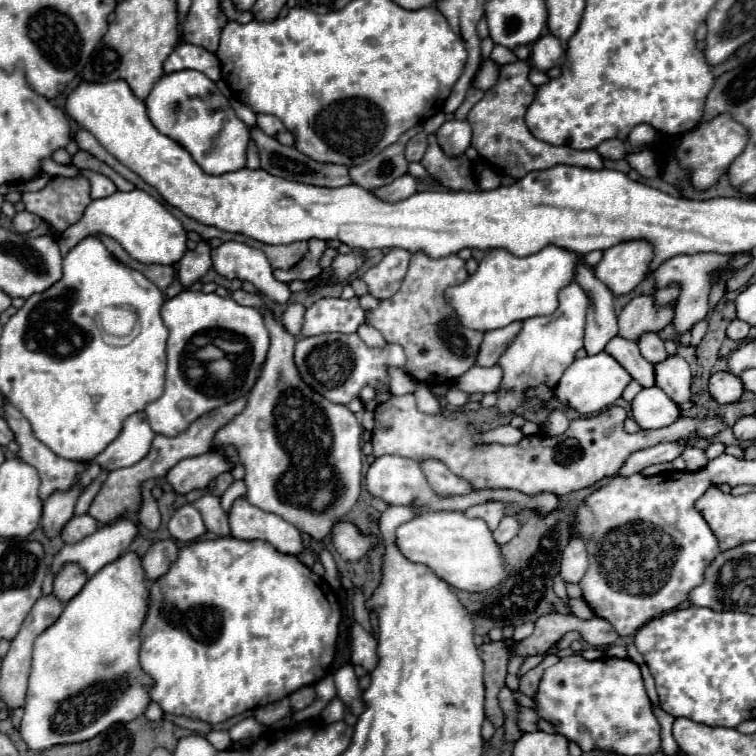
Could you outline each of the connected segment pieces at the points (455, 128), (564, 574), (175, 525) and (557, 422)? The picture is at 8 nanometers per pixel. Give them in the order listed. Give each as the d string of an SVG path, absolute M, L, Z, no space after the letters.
M447 121L437 129L437 141L447 157L459 157L471 145L471 127L467 121Z
M571 537L561 559L561 571L559 571L561 579L565 583L579 583L587 571L587 565L589 563L587 563L585 541L581 537Z
M191 503L179 507L175 511L175 515L171 517L171 521L169 521L169 533L171 533L171 537L181 541L181 543L197 541L205 531L207 531L205 523L203 523L199 511Z
M553 411L549 415L549 419L547 419L547 423L543 425L543 435L559 437L559 435L563 435L567 431L567 427L569 427L567 415L563 411Z

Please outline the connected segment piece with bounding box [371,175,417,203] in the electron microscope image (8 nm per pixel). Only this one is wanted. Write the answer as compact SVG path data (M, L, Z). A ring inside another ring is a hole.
M403 175L403 177L399 177L399 179L395 179L391 185L377 187L377 189L373 189L371 193L373 193L377 199L381 199L381 201L395 203L395 201L407 199L407 197L413 195L415 191L417 191L417 181L415 181L415 177Z

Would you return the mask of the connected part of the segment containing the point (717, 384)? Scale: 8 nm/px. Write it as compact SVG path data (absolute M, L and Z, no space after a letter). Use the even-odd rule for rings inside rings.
M713 373L709 379L709 393L717 403L741 401L745 387L743 381L731 373Z

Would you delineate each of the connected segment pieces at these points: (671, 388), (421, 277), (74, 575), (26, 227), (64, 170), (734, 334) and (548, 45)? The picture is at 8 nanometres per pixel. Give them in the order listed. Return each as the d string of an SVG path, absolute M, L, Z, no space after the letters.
M669 355L663 363L655 365L655 385L663 389L683 411L693 407L691 371L687 361L679 355Z
M417 251L411 257L401 289L391 299L379 301L379 307L367 313L367 323L373 325L387 343L403 347L407 357L405 373L417 383L441 385L457 379L475 365L475 351L479 351L479 339L483 339L483 333L463 329L443 297L447 287L459 285L465 279L465 261L459 255L453 253L433 259L423 251Z
M67 565L57 577L55 577L55 583L53 583L53 595L65 605L69 603L81 589L83 585L87 583L87 577L83 575L83 571L77 567L77 565Z
M21 211L13 217L13 229L17 233L29 233L41 225L41 219L37 215L31 215L29 211Z
M53 159L43 161L43 171L51 177L79 177L81 171L75 165L59 165Z
M735 319L735 321L731 321L729 327L727 327L727 337L733 339L733 341L743 341L743 339L749 335L749 329L751 329L751 327L749 327L745 321Z
M547 33L547 35L539 37L533 43L533 49L531 49L531 67L541 71L541 73L547 73L551 67L561 63L561 57L563 57L563 49L561 49L559 39L555 39L553 35Z

